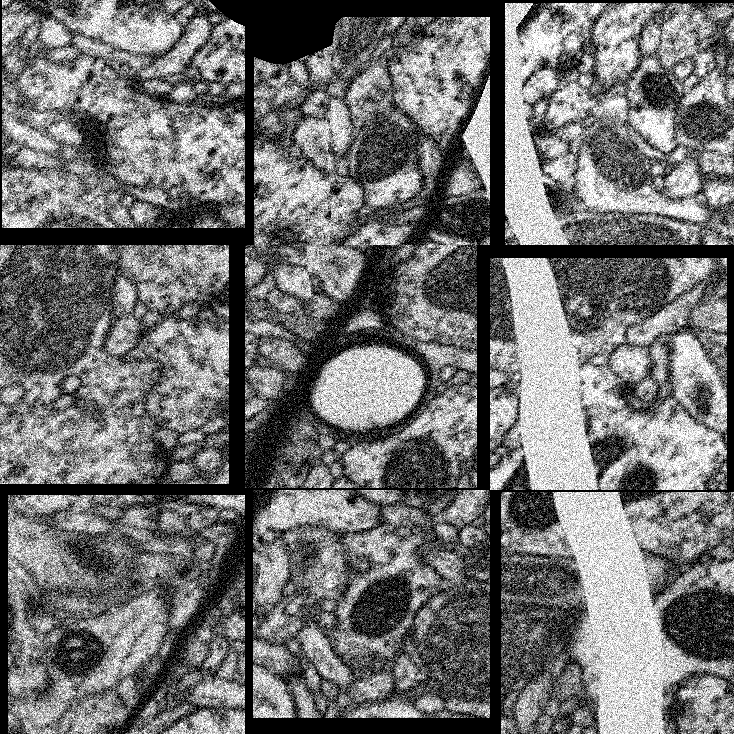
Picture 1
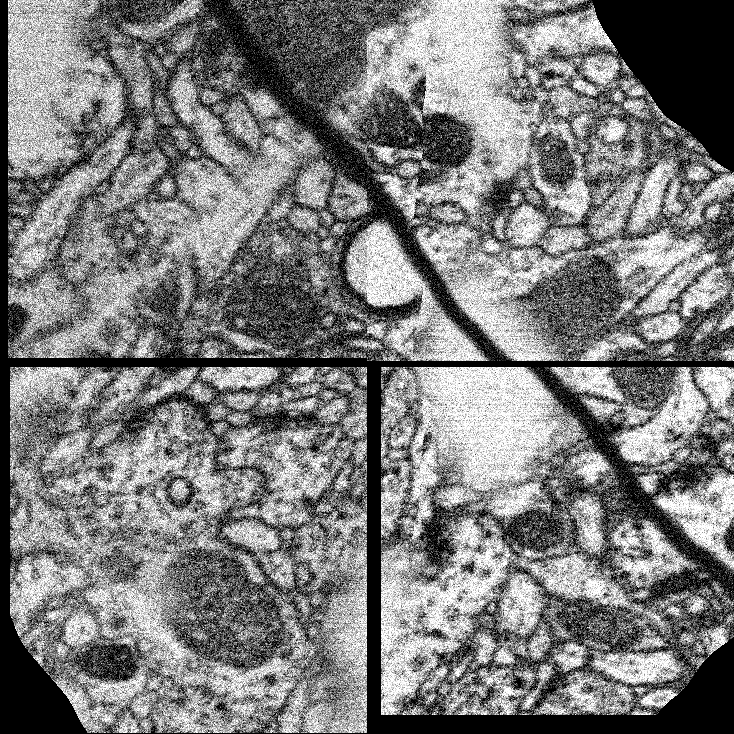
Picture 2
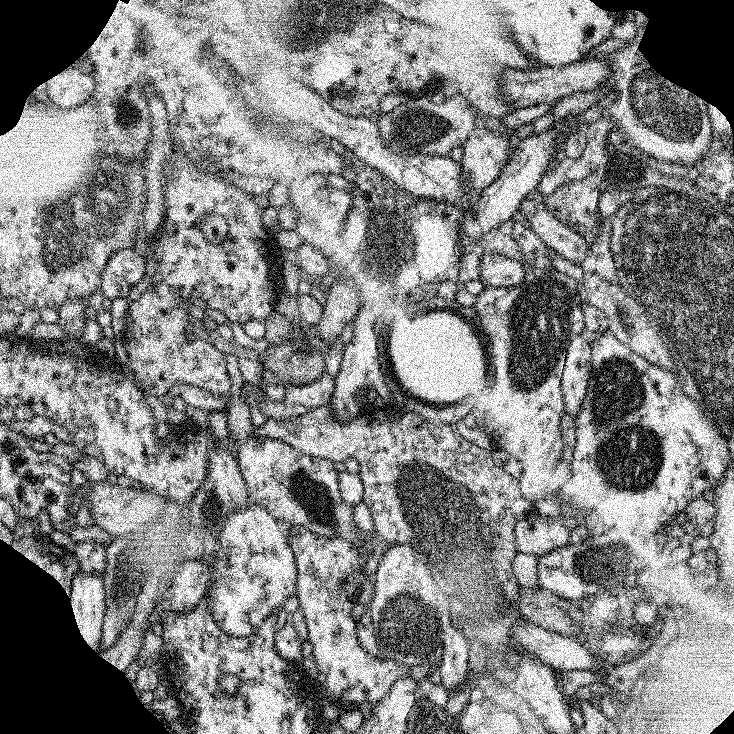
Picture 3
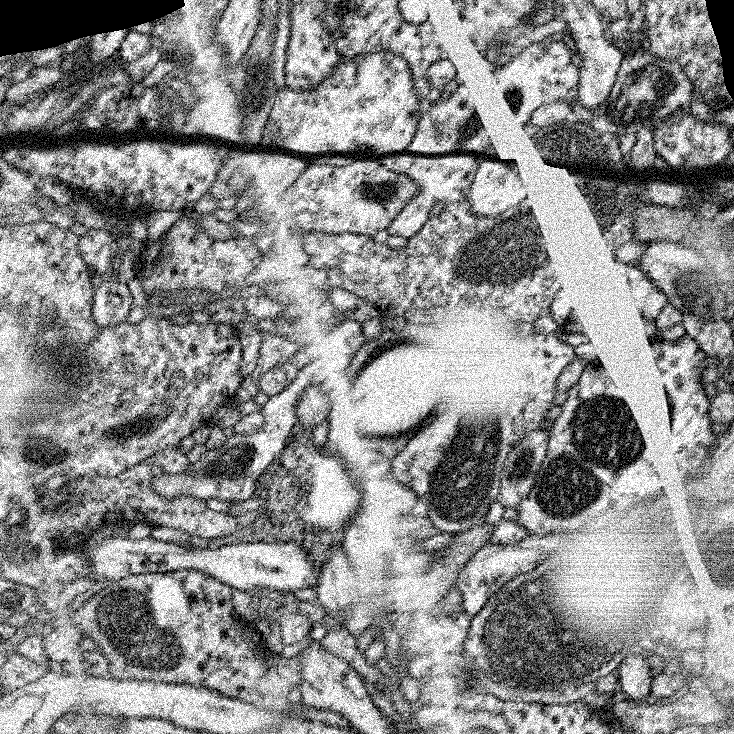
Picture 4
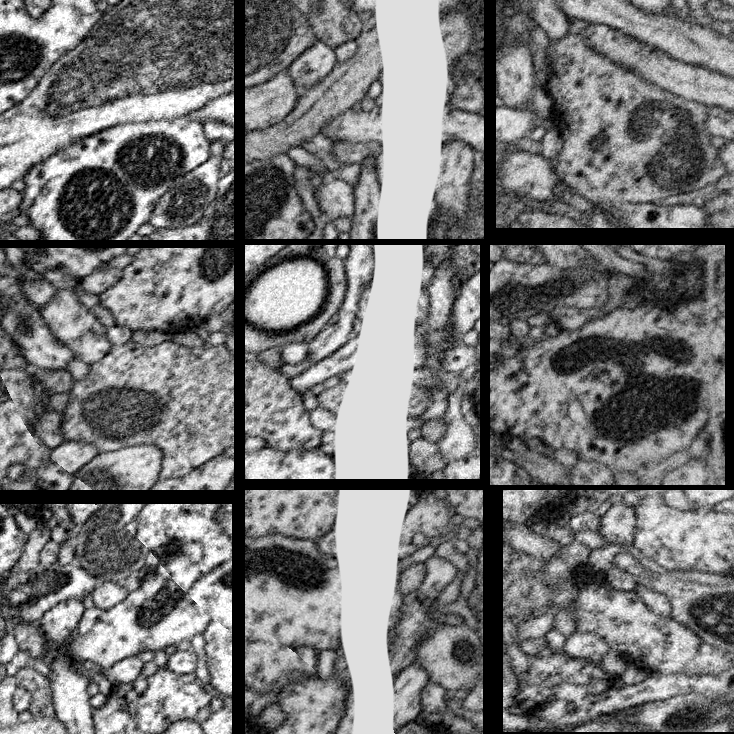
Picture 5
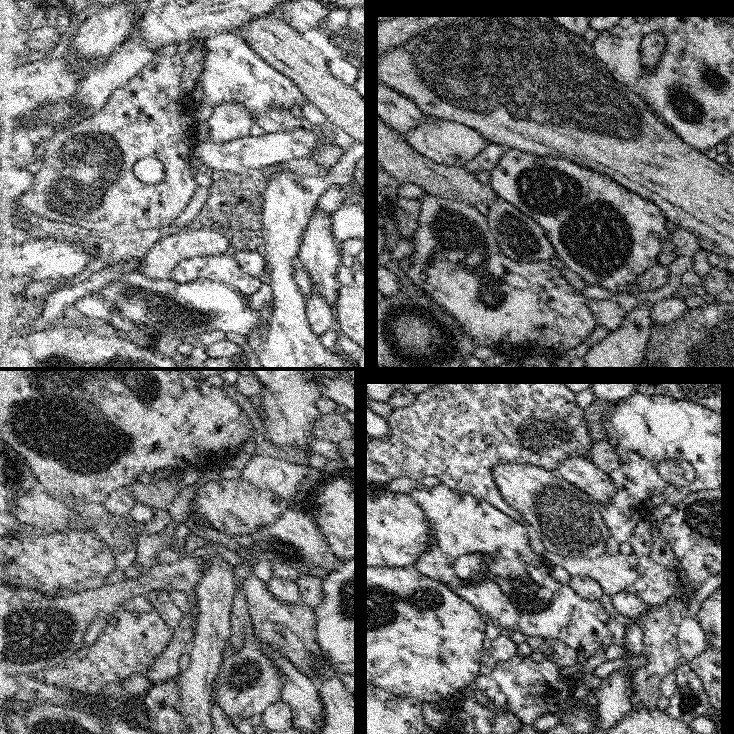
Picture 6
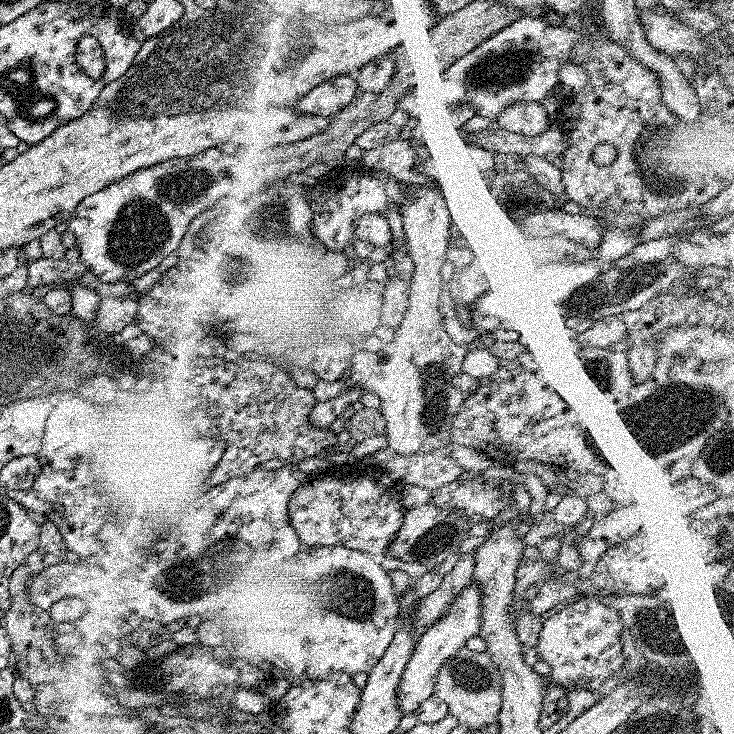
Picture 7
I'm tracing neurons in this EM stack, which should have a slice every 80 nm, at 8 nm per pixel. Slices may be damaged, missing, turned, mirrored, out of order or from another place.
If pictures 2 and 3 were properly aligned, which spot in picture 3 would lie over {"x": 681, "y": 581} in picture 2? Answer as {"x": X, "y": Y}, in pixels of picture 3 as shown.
{"x": 170, "y": 662}

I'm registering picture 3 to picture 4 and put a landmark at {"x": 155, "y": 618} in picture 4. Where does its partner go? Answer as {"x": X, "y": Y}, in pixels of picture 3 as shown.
{"x": 324, "y": 41}

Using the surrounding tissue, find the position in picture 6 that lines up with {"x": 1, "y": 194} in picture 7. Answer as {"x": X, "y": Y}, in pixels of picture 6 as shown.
{"x": 732, "y": 198}

